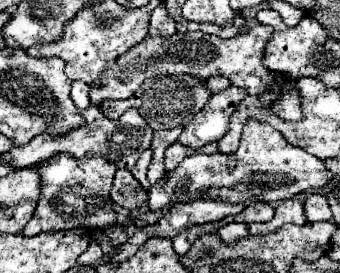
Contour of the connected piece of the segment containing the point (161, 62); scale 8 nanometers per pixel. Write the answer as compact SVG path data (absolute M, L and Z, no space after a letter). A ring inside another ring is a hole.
M256 24L246 34L228 38L228 40L222 40L222 38L210 36L210 34L202 34L202 32L188 32L188 34L176 32L170 38L146 36L144 42L130 48L124 56L120 56L116 62L112 62L104 70L100 80L90 86L92 104L100 104L102 100L108 100L108 98L112 98L112 100L130 98L142 86L142 82L146 78L160 76L160 74L190 74L190 76L196 76L198 80L208 80L212 76L224 76L230 80L230 84L244 88L248 94L254 94L254 96L272 92L272 88L276 84L284 86L286 90L282 90L280 96L270 104L270 112L282 120L300 122L302 104L300 104L298 90L292 86L294 82L288 80L286 76L280 76L278 72L264 68L264 48L266 48L270 36L272 36L272 30L270 30L270 26L264 26L264 24Z

